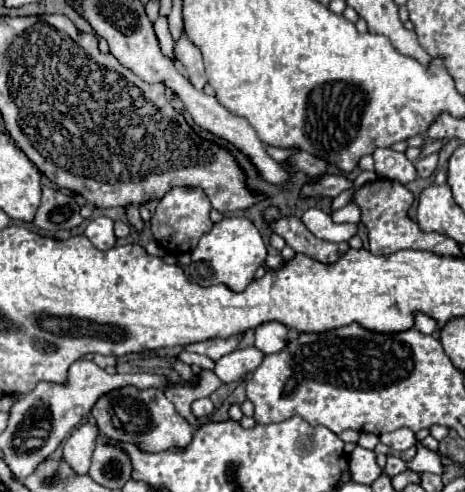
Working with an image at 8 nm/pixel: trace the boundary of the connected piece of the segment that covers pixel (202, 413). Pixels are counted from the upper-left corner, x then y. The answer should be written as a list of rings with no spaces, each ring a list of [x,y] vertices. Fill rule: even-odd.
[[[204,397],[204,399],[196,399],[196,401],[192,403],[192,413],[194,413],[198,419],[210,415],[212,409],[214,409],[214,405],[212,405],[212,401],[210,401],[208,397]]]

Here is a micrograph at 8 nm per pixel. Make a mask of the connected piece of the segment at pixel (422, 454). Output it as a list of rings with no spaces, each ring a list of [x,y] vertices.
[[[418,443],[418,453],[416,453],[416,457],[408,463],[408,469],[418,471],[418,473],[428,471],[428,473],[438,473],[438,475],[440,475],[440,473],[442,473],[442,463],[440,463],[438,453],[434,453],[434,451],[426,449],[422,443]]]

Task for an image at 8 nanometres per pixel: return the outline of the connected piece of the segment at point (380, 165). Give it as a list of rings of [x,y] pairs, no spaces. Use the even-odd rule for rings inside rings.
[[[376,149],[372,153],[374,163],[376,163],[376,175],[378,177],[386,177],[386,179],[394,179],[400,183],[410,183],[416,179],[416,169],[414,163],[406,159],[404,153],[398,153],[394,149]]]

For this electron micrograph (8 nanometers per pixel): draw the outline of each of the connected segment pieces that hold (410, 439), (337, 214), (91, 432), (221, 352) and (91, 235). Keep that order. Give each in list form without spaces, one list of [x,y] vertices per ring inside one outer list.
[[[402,427],[402,429],[396,429],[392,433],[386,433],[386,435],[380,435],[380,441],[392,449],[408,449],[412,445],[416,445],[416,439],[414,439],[414,431]]]
[[[348,203],[346,207],[332,213],[332,221],[336,223],[360,223],[360,209],[356,203]]]
[[[84,423],[72,431],[72,435],[64,441],[64,461],[72,467],[76,475],[86,475],[90,467],[90,457],[96,447],[98,427]]]
[[[236,335],[236,337],[230,337],[230,339],[208,339],[208,341],[202,341],[202,343],[192,343],[192,345],[186,345],[184,349],[192,351],[192,353],[200,353],[200,355],[206,355],[214,361],[218,361],[220,357],[232,353],[238,345],[238,341],[242,339],[242,335]]]
[[[98,215],[98,217],[90,219],[90,223],[84,229],[84,235],[92,241],[92,245],[96,249],[106,251],[106,249],[114,247],[114,243],[116,243],[116,237],[114,237],[114,229],[112,227],[114,227],[112,219],[108,219],[104,215]]]

